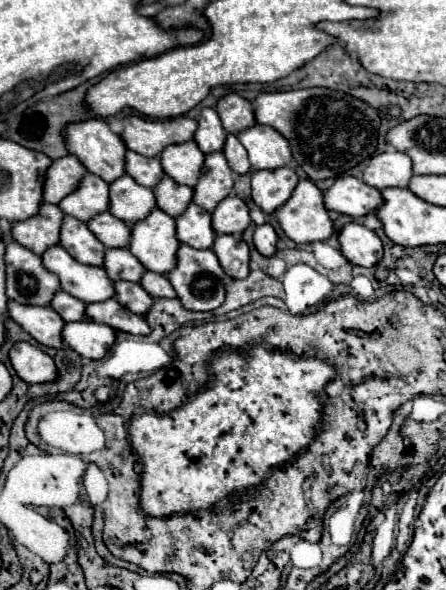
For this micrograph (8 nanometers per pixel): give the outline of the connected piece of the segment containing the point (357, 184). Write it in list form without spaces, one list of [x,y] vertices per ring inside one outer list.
[[[342,176],[324,194],[324,204],[328,210],[358,218],[376,212],[384,204],[384,198],[380,190],[368,186],[364,180],[354,176]]]

